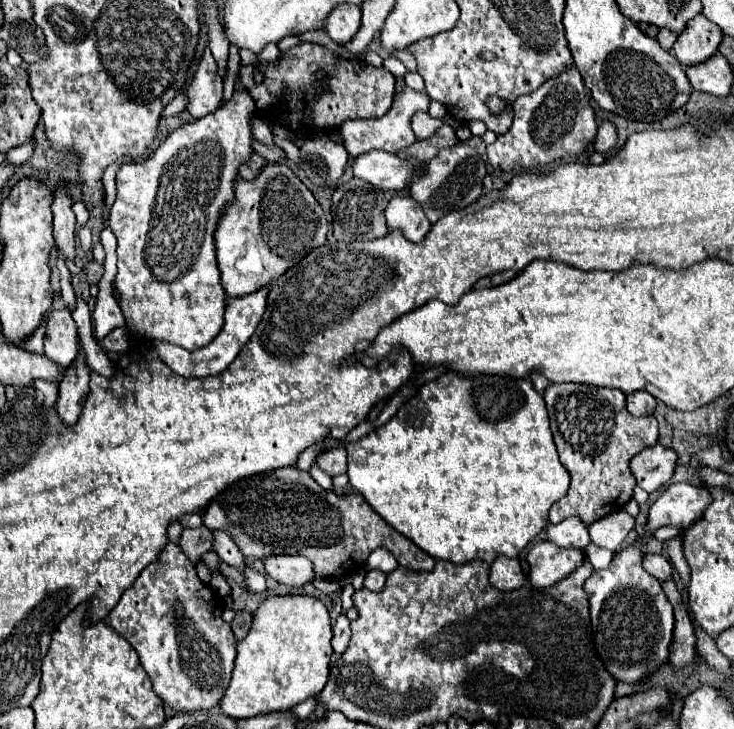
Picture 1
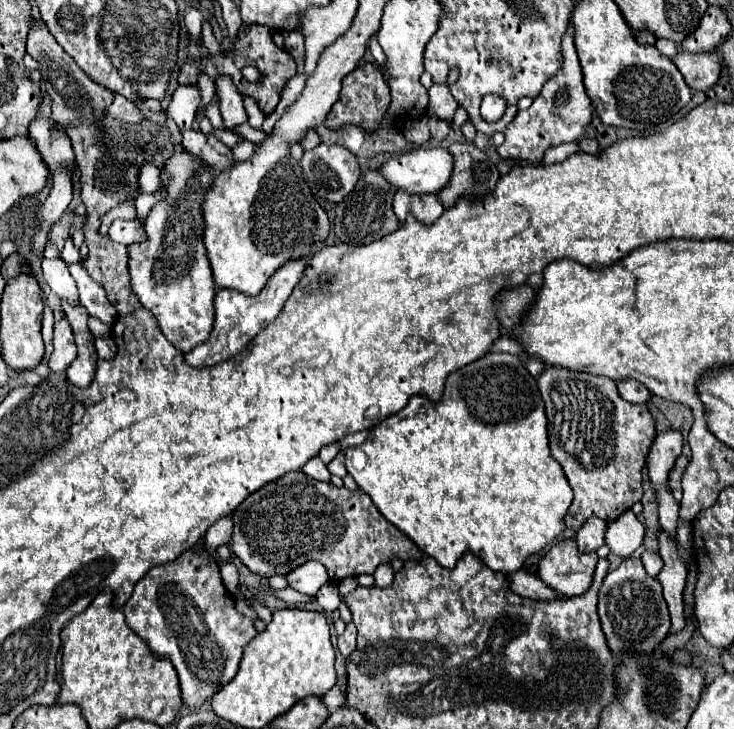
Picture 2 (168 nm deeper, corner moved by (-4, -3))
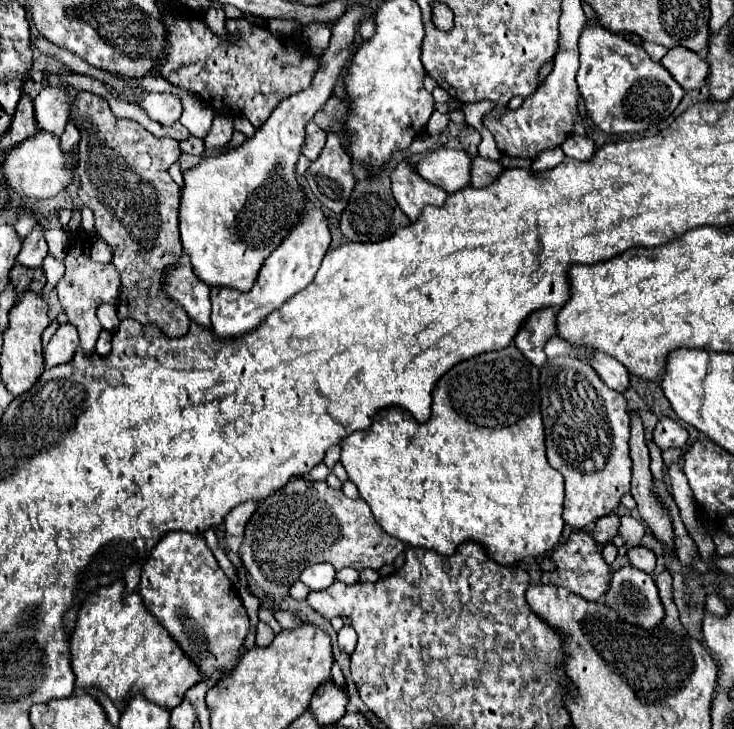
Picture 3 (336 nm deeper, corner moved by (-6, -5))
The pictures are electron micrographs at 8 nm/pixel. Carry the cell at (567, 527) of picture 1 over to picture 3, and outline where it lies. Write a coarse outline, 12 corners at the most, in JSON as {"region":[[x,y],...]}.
{"region":[[619,514],[599,518],[593,538],[599,544],[617,536]]}

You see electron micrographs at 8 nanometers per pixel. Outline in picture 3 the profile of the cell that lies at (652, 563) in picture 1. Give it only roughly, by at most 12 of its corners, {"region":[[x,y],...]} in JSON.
{"region":[[631,546],[627,560],[647,574],[655,570],[655,554],[645,546]]}

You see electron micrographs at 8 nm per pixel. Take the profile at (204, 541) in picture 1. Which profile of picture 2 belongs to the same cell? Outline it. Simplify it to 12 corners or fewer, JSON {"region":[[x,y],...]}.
{"region":[[221,518],[203,536],[205,548],[215,552],[229,542],[231,518]]}

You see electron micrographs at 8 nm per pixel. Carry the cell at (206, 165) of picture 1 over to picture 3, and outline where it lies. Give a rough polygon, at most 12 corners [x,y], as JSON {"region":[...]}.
{"region":[[191,264],[163,276],[163,290],[187,316],[209,328],[209,286]]}

